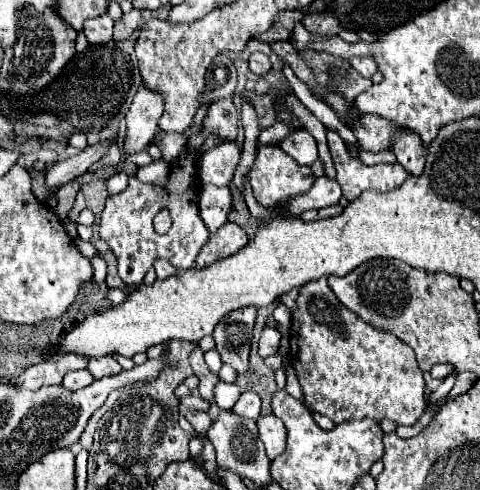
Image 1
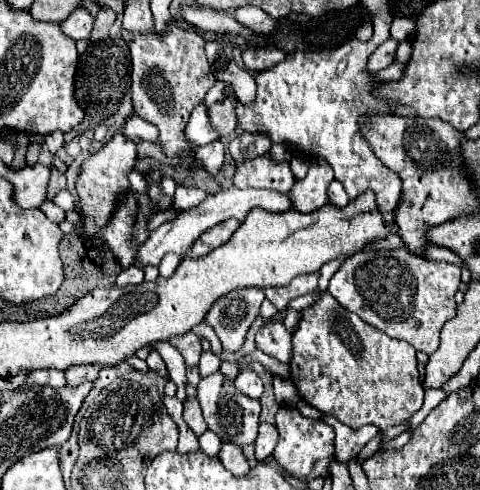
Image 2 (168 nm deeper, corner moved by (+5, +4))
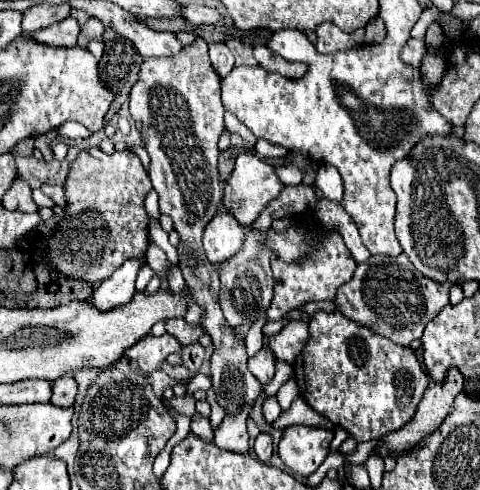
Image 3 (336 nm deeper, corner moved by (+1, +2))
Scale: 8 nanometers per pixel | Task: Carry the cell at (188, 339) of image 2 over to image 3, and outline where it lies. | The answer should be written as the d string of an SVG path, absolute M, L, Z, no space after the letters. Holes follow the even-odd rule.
M174 318L166 324L166 330L170 334L174 334L174 338L182 344L182 346L190 346L194 342L200 340L200 336L204 334L204 330L200 326L190 326L186 320L182 318Z

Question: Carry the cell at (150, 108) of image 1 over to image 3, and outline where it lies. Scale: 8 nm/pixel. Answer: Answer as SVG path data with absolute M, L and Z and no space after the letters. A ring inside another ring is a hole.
M100 148L82 150L70 166L66 178L66 216L58 224L58 232L50 242L50 252L46 262L64 276L82 278L90 284L106 280L116 268L120 268L132 256L144 256L148 248L148 214L144 210L144 198L152 190L148 172L142 168L140 158L132 150L122 150L114 154L104 154Z

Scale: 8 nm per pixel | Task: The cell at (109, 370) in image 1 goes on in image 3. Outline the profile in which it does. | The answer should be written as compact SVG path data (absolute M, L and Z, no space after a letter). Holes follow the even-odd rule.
M66 374L52 382L52 404L72 406L76 400L76 392L78 392L78 384L76 384L74 376Z

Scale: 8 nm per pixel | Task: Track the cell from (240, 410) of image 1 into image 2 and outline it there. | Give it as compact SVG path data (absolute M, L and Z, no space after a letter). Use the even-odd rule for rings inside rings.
M244 368L244 370L238 372L238 376L236 376L236 386L238 386L242 392L250 394L250 398L260 398L260 396L262 396L262 380L260 380L260 376L258 376L254 370L250 370L250 368Z

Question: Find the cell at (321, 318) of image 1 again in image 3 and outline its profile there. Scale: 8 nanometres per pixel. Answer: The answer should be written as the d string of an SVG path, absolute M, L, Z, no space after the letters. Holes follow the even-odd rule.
M338 310L314 312L308 328L310 328L310 338L298 360L292 364L292 368L294 368L294 380L300 388L300 396L318 414L346 428L358 442L366 442L378 436L386 436L388 432L396 432L414 416L422 392L430 382L430 378L426 376L426 372L422 370L416 358L414 348L398 346L390 342L374 334L370 328L348 320Z

